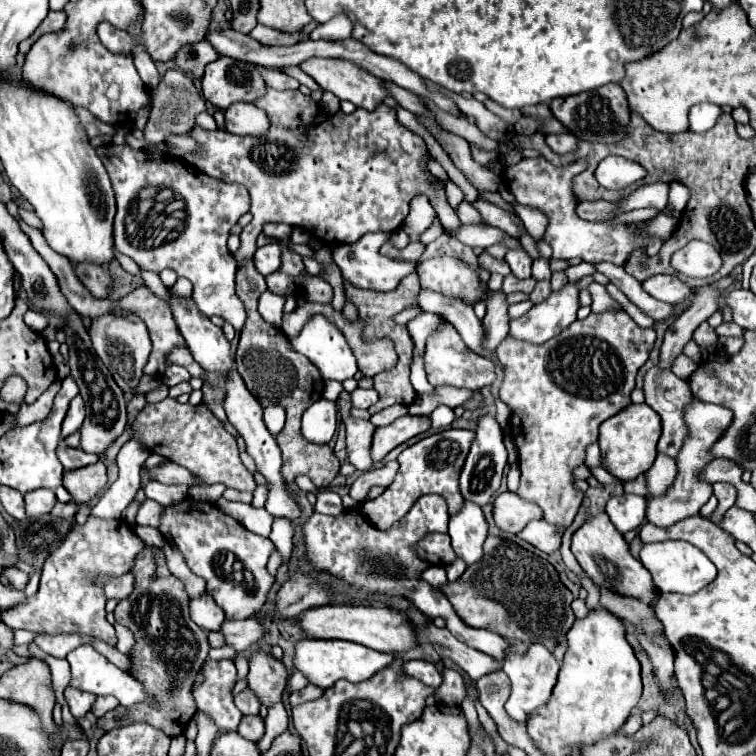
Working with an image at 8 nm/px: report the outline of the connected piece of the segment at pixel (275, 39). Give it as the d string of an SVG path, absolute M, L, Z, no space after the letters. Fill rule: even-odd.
M257 25L249 35L263 45L295 45L299 41L309 39L307 33L301 33L303 39L299 39L299 35L287 35L285 31L273 31L271 27L263 27L263 25Z

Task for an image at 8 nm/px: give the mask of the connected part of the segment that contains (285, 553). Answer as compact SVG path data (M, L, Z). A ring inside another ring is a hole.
M275 517L273 519L273 531L271 531L271 541L273 545L281 551L283 561L291 557L291 549L293 549L293 527L289 519L283 517Z

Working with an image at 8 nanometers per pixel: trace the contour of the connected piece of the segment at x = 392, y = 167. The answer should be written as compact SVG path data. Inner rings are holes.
M271 87L267 89L267 95L263 99L255 101L255 105L267 113L271 123L267 133L261 137L233 135L223 129L203 131L199 125L185 133L201 145L199 155L191 155L191 159L187 159L191 167L209 177L221 179L225 183L241 183L249 189L249 211L253 215L253 221L243 227L241 249L235 253L237 263L253 257L253 253L257 251L257 235L263 233L265 223L287 223L301 227L321 243L355 243L365 233L399 229L409 213L411 199L417 195L431 197L431 205L437 211L443 227L457 229L461 225L445 199L445 183L431 179L421 167L421 161L431 159L425 141L397 121L395 109L381 103L381 107L375 107L375 111L355 109L351 115L345 115L341 111L327 115L313 99L301 95L299 91L277 91Z

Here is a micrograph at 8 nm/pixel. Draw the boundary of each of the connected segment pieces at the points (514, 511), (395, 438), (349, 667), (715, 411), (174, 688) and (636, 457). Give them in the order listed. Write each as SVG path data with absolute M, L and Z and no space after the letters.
M505 491L493 501L493 517L501 531L519 533L529 521L543 519L543 511L535 503L521 499L517 493Z
M405 415L395 419L391 425L379 427L373 435L373 447L371 447L371 457L373 461L381 461L391 449L401 445L403 441L425 433L431 427L431 419L427 415L415 417L415 415Z
M305 637L295 643L293 665L309 679L309 683L313 683L321 689L329 689L339 679L347 679L351 683L365 681L365 679L373 677L377 671L389 667L393 657L395 657L393 653L379 653L379 651L367 649L363 645L355 645L351 641L339 641L339 639L319 639L317 641L317 639Z
M693 397L691 403L685 407L685 425L687 425L687 439L683 441L683 447L679 449L679 455L675 457L677 477L675 477L673 485L661 497L651 497L647 503L647 519L651 523L655 523L657 527L669 527L669 525L677 523L679 519L697 515L701 505L713 495L711 483L701 479L701 469L705 469L705 465L709 465L713 461L711 449L717 443L717 439L731 425L731 411L727 411L727 407L703 403Z
M145 547L135 559L135 591L119 601L115 619L123 623L135 635L135 651L131 651L133 677L143 683L147 695L159 699L159 707L147 707L147 703L135 703L129 707L129 723L147 723L161 729L169 737L177 737L185 731L187 723L195 715L197 707L191 699L191 687L195 675L201 671L207 653L207 631L199 629L189 617L189 595L183 583L175 577L157 577L157 563L153 549Z
M629 405L617 415L607 419L599 427L599 447L601 447L601 465L617 479L631 481L653 465L657 457L657 441L661 437L661 417L647 405Z

